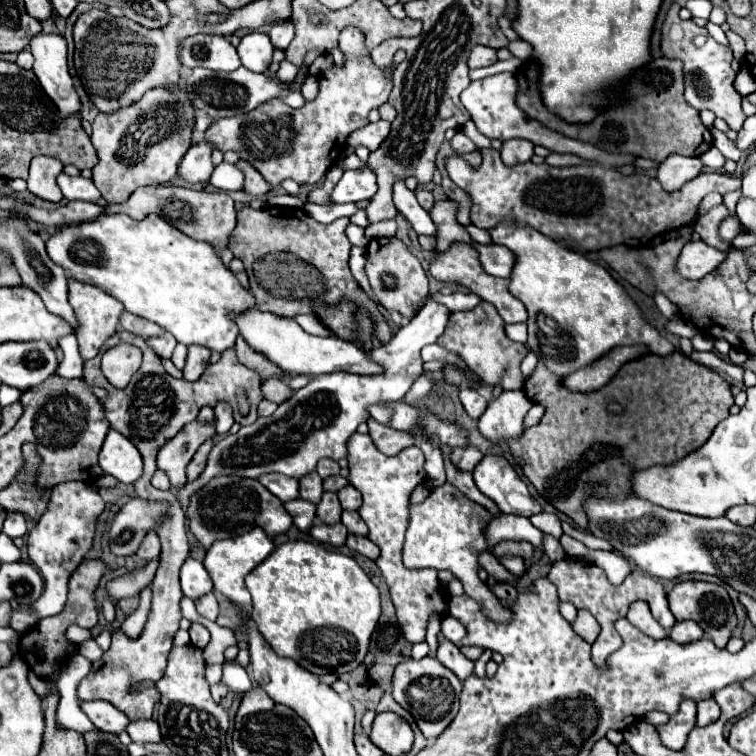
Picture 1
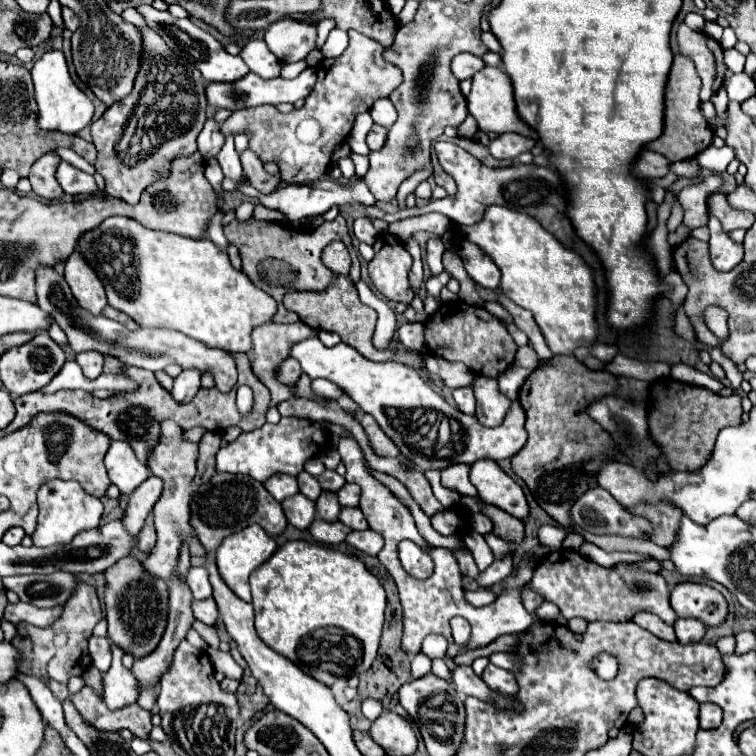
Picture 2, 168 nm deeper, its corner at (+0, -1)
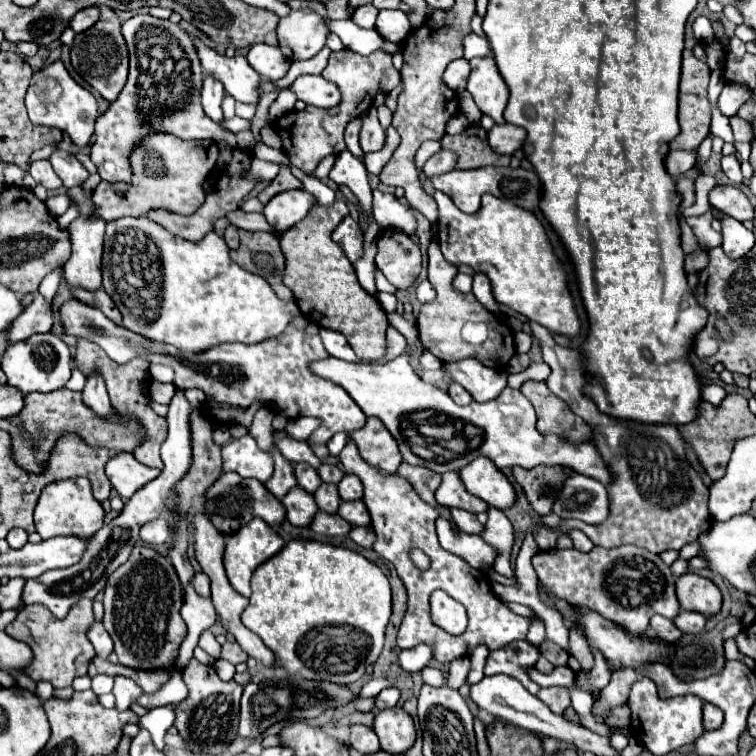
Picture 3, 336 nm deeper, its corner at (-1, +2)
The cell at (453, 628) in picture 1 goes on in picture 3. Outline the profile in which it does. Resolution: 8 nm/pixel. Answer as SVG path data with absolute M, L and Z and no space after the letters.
M416 645L412 649L404 649L398 657L402 669L406 669L408 673L412 671L420 671L422 667L426 667L430 661L434 659L434 651L432 651L432 645Z

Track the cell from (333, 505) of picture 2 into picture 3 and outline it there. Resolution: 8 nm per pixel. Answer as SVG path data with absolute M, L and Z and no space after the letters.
M328 483L320 485L320 489L314 493L314 499L316 499L316 505L320 507L320 511L324 511L324 513L336 513L342 503L336 485L328 485Z

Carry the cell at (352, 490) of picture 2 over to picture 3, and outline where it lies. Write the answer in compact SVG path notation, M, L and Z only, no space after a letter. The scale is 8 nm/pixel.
M346 475L340 483L338 483L338 491L342 501L356 501L362 499L362 481L356 475Z

